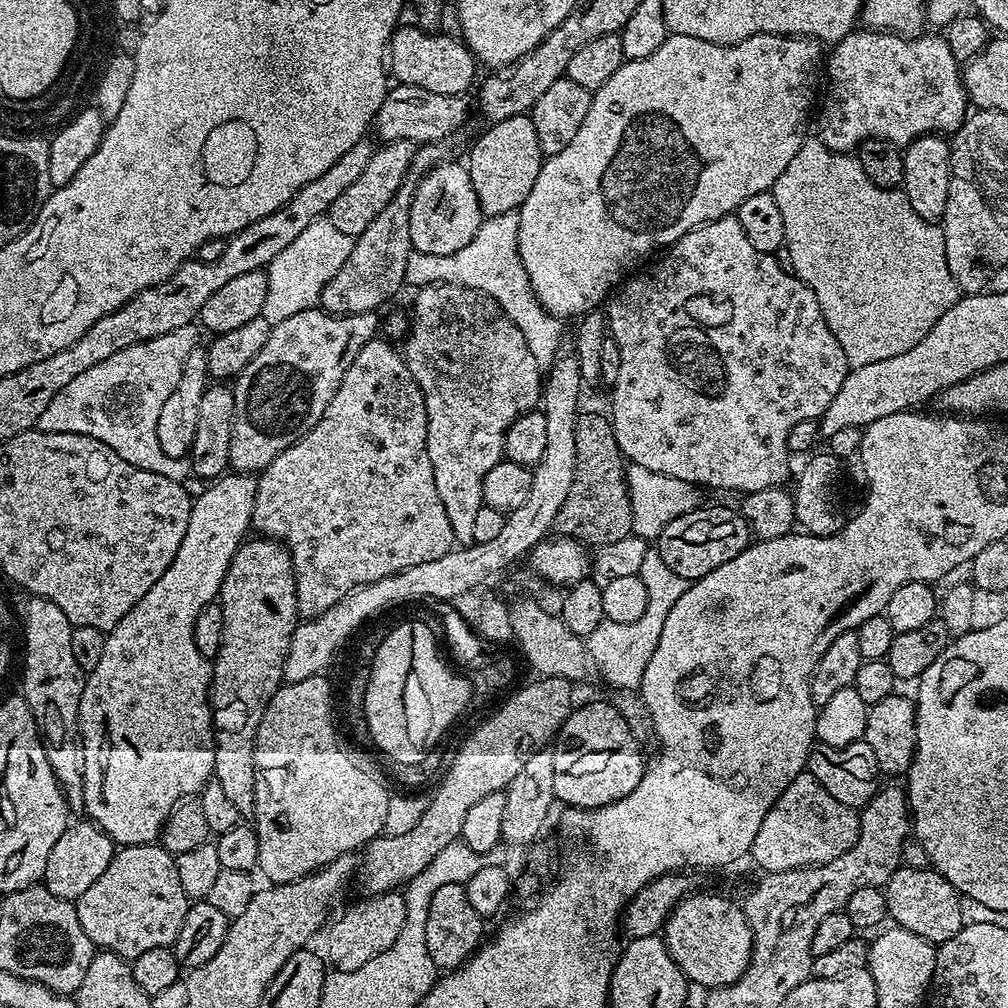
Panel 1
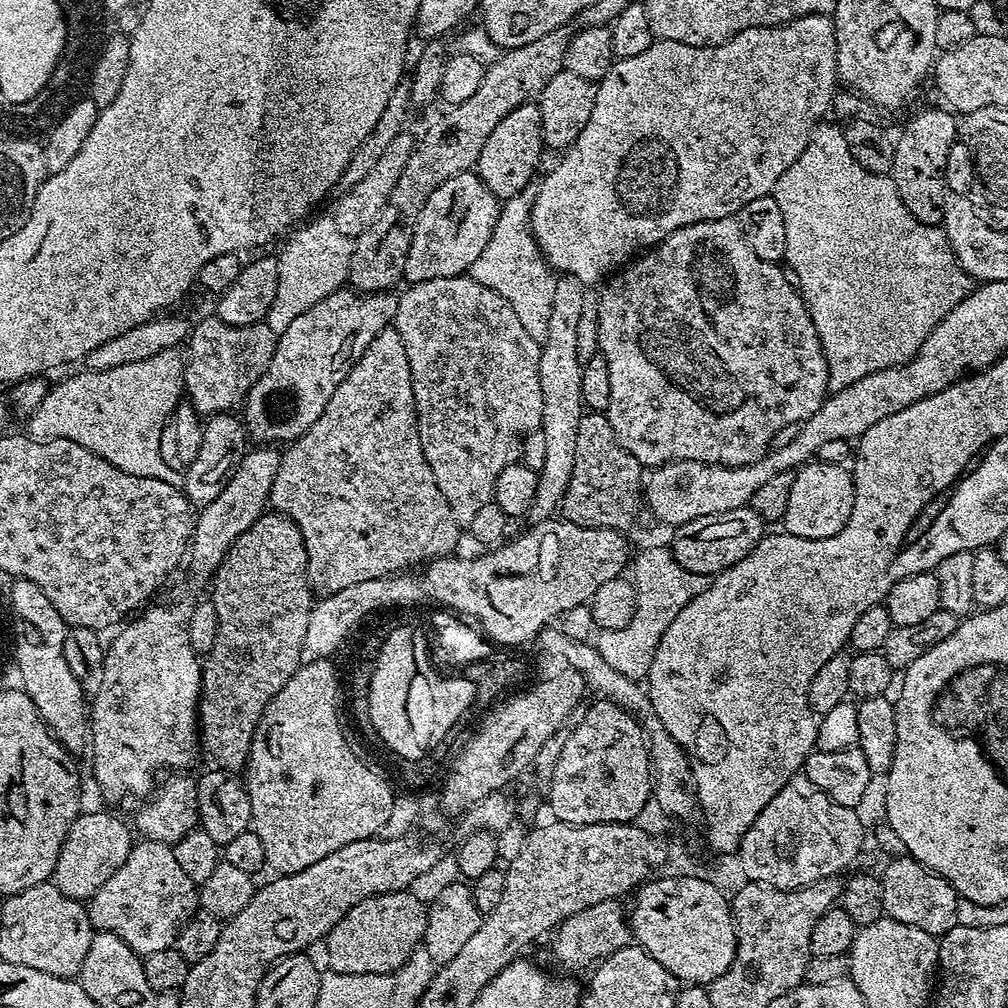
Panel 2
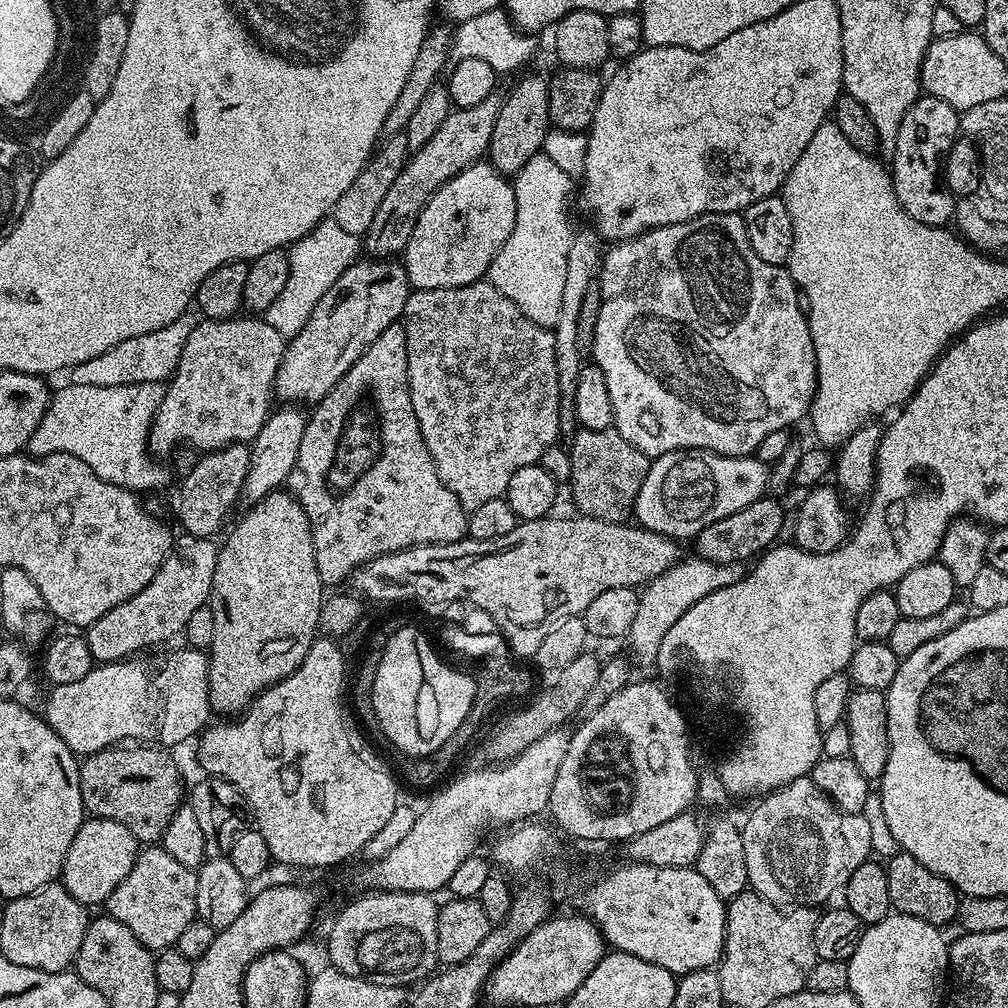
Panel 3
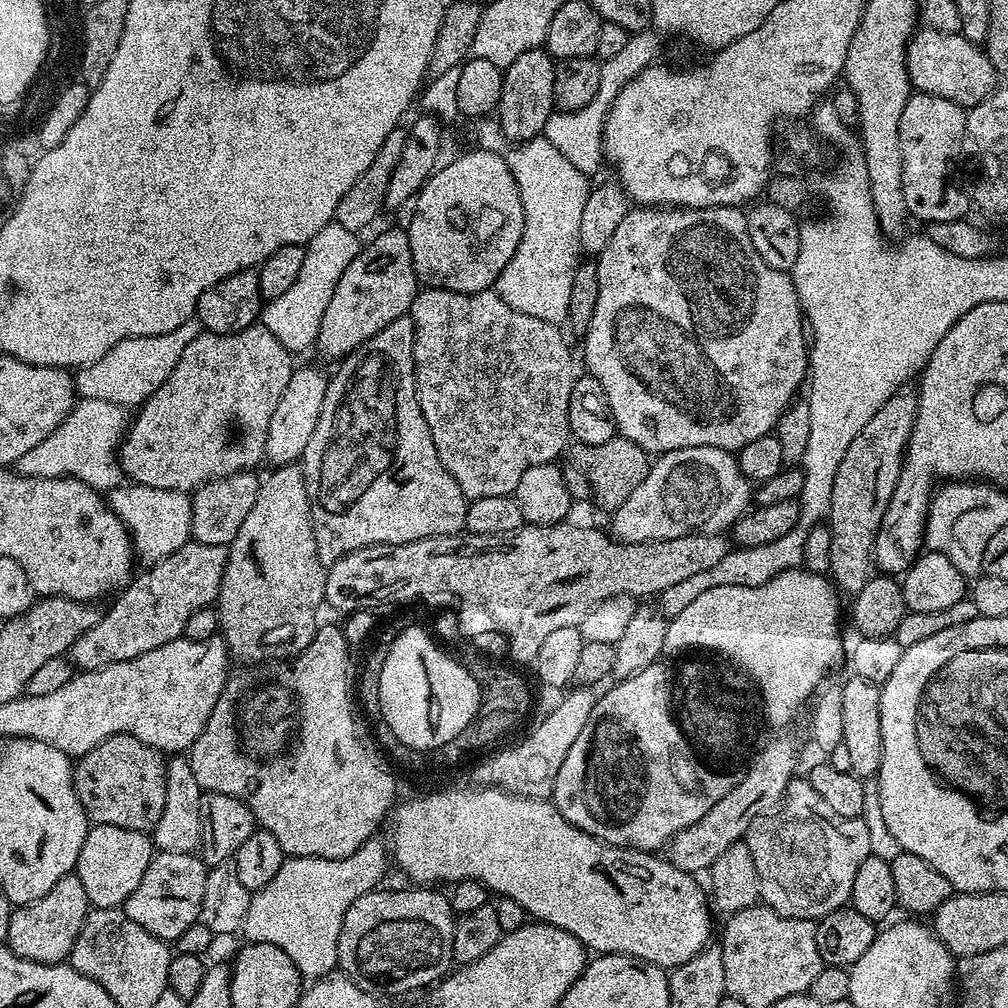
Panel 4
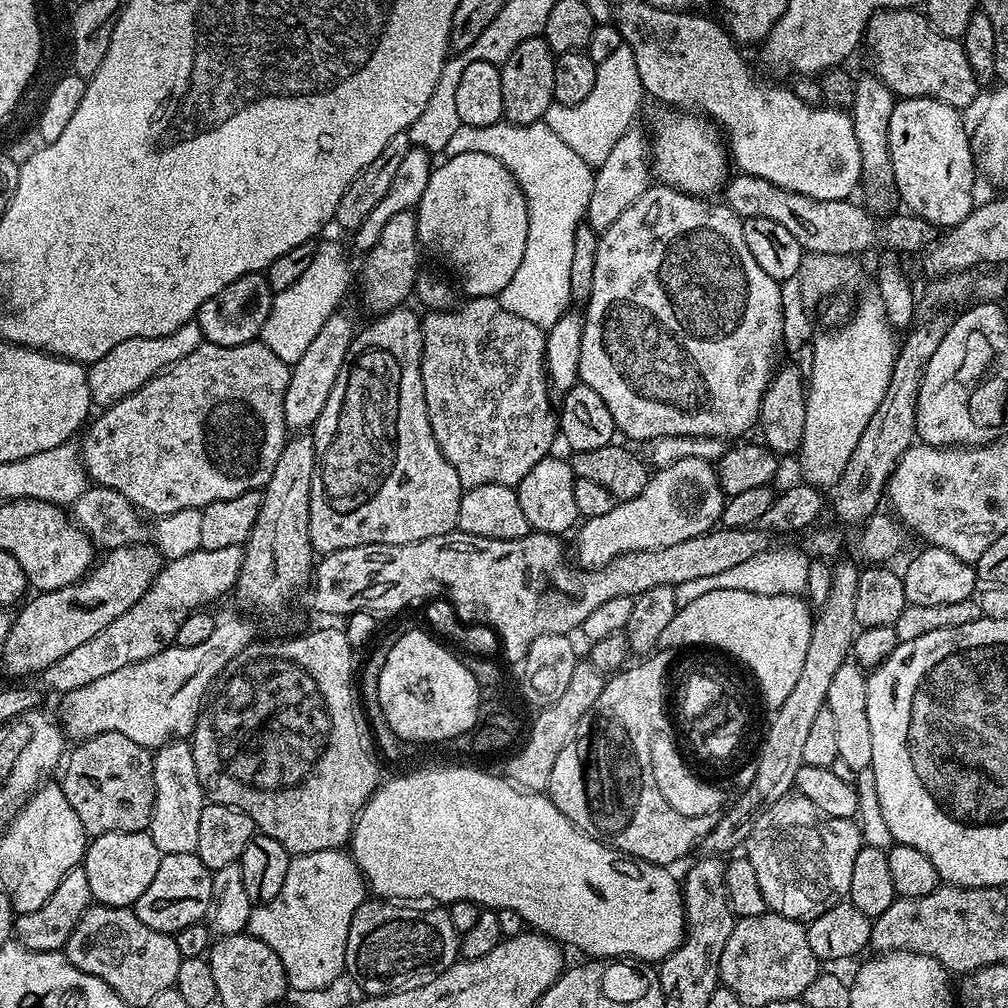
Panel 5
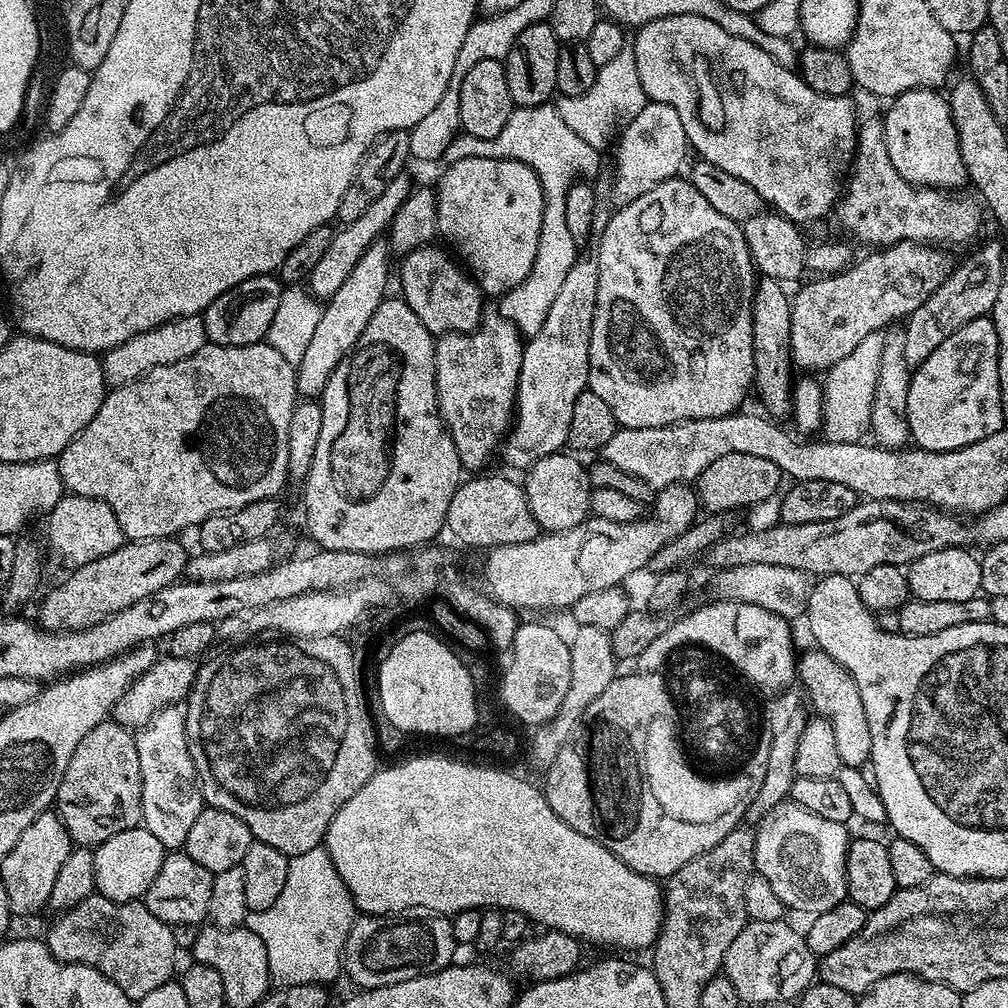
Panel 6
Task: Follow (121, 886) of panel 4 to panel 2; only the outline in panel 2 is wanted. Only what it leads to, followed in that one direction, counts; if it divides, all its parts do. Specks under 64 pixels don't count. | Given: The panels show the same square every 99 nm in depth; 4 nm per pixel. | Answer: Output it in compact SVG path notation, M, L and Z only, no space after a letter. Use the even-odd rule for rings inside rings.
M81 811L62 842L62 850L58 850L58 862L52 871L51 883L62 890L66 898L81 902L91 900L102 882L106 882L106 878L110 878L110 874L114 874L114 870L118 870L118 866L126 862L134 843L130 828L129 832L118 817L111 816L108 812Z

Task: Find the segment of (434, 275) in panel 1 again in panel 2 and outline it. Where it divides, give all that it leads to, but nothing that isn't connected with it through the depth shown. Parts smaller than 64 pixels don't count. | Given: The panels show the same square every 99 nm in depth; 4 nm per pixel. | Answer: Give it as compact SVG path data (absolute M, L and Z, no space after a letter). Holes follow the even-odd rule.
M529 186L501 203L498 222L494 222L494 234L490 234L486 250L478 254L478 262L472 264L470 275L482 282L482 286L490 286L494 294L502 294L502 298L514 306L514 314L518 314L530 338L543 342L546 330L550 327L550 306L554 303L557 277L553 269L549 268L540 247L536 245L536 239L532 237L532 207L535 197L536 188Z

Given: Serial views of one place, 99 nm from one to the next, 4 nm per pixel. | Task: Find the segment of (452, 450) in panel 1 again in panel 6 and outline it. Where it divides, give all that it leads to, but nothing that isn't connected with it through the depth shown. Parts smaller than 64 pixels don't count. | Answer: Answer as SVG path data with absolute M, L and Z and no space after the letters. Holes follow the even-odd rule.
M492 310L485 315L484 319L480 321L480 324L476 329L473 330L473 332L446 332L443 333L439 337L439 339L436 340L436 353L434 354L434 374L436 375L436 401L438 402L438 406L440 407L440 416L444 419L444 424L448 427L448 433L450 434L450 438L454 438L454 446L458 450L458 458L460 459L461 465L465 469L468 468L476 468L472 470L480 470L483 468L480 468L483 466L484 463L487 462L488 459L491 458L492 455L497 455L498 449L501 447L502 441L505 439L506 433L509 428L512 426L512 422L514 419L514 413L516 410L516 387L518 386L518 374L522 370L522 354L524 353L524 345L526 343L525 337L520 335L520 331L516 329L514 326L514 322L510 322L508 319L506 319L505 316L501 316L499 311Z

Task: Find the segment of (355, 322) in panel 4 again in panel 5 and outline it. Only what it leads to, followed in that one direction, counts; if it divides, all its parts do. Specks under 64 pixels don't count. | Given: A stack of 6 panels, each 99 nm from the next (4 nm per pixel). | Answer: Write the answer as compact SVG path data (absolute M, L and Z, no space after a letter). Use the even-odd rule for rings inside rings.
M415 211L394 214L390 222L386 222L386 227L382 229L382 235L378 237L378 242L363 257L364 265L358 268L358 280L364 283L364 288L368 291L368 297L364 304L372 311L372 314L383 314L389 312L391 308L401 307L405 303L407 296L413 295L420 256L422 249L420 241L416 239L418 234L418 222Z

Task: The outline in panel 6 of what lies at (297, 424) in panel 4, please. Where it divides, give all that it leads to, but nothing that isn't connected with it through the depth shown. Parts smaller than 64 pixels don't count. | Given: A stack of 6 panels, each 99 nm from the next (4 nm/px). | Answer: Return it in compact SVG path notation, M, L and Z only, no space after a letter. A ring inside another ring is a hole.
M387 239L375 240L366 246L366 254L358 258L354 270L350 270L346 282L334 290L332 296L327 297L322 307L322 318L318 318L318 326L305 351L302 362L295 365L296 391L304 398L319 398L326 390L326 382L330 382L330 374L346 358L346 354L362 338L366 326L370 326L370 318L374 318L374 310L378 310L380 303L389 295L388 267L394 259Z

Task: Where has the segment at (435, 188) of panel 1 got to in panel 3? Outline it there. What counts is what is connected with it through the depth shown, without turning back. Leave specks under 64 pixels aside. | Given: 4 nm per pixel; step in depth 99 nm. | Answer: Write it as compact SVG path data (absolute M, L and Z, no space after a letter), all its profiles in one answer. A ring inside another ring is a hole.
M490 162L472 164L454 178L450 178L426 202L418 214L414 234L403 250L402 263L408 283L413 289L442 290L454 286L470 286L476 280L488 275L488 267L493 258L502 250L502 242L510 238L516 217L516 203L512 180L503 176Z

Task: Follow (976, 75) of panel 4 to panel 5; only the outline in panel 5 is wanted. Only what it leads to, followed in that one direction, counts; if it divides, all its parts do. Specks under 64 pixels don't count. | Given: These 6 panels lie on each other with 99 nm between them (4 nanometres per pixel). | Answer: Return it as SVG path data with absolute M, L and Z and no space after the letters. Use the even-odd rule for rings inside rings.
M886 8L878 10L868 19L866 29L866 44L872 47L876 55L875 75L879 76L888 89L897 97L929 96L935 100L946 102L950 106L961 110L967 109L967 104L976 100L982 88L981 81L977 80L976 72L964 53L964 45L959 39L944 36L928 23L928 17L923 11L916 12L912 8Z

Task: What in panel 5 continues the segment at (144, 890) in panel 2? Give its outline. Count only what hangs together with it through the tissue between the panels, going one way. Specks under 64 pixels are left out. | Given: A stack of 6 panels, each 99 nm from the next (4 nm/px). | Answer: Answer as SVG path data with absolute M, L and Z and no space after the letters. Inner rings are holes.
M195 852L161 855L154 879L151 880L150 886L146 886L142 898L136 900L136 916L142 918L142 922L146 922L150 930L169 934L175 934L191 924L201 923L207 917L210 906L212 873L213 869L207 868Z

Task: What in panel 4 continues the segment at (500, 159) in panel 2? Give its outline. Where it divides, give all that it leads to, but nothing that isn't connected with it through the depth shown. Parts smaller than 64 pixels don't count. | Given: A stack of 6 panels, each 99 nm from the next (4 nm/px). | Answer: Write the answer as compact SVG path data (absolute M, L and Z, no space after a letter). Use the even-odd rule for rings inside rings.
M543 47L526 50L514 58L509 68L503 69L502 98L498 109L498 123L502 134L512 144L521 144L541 135L546 118L554 111L554 74L557 61Z

